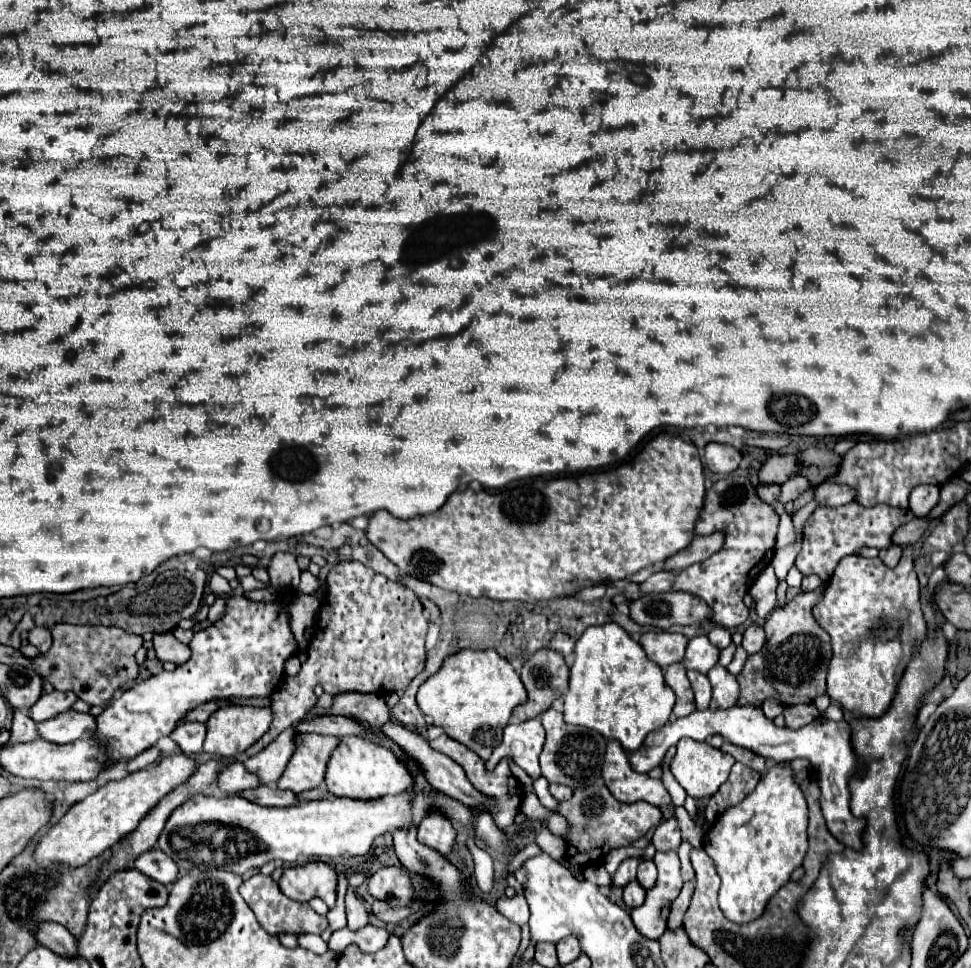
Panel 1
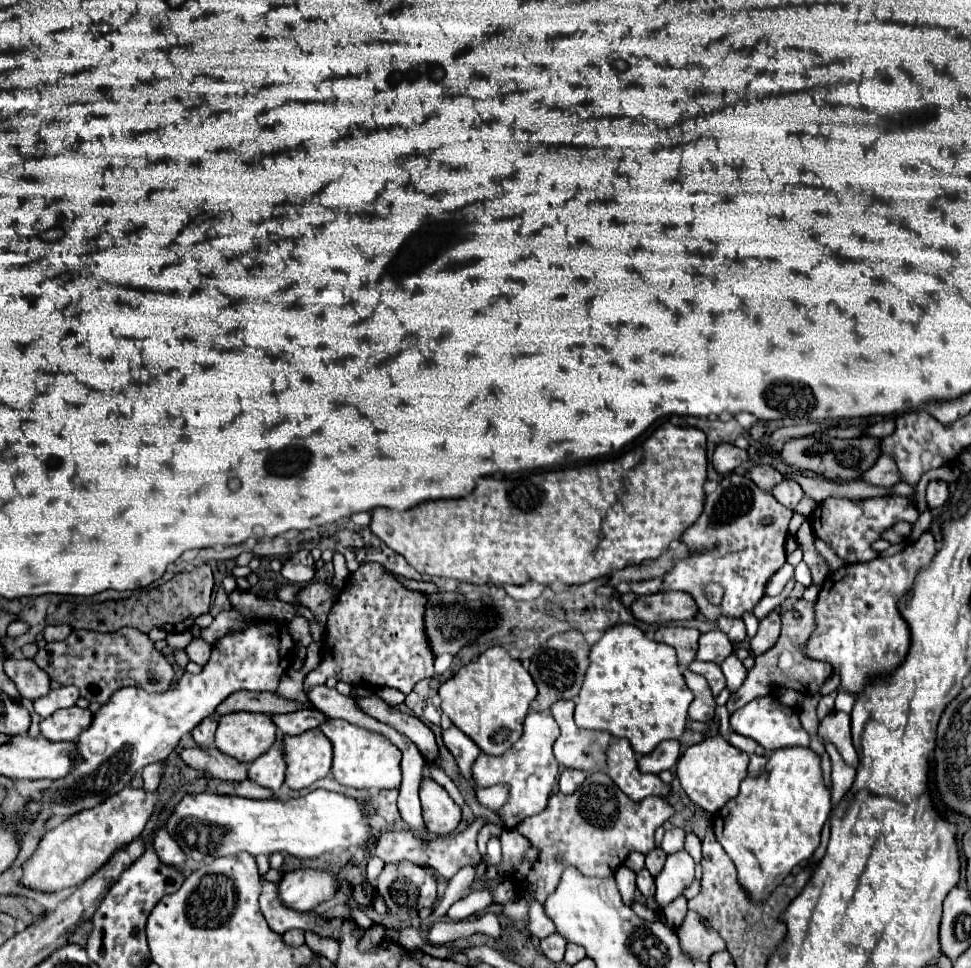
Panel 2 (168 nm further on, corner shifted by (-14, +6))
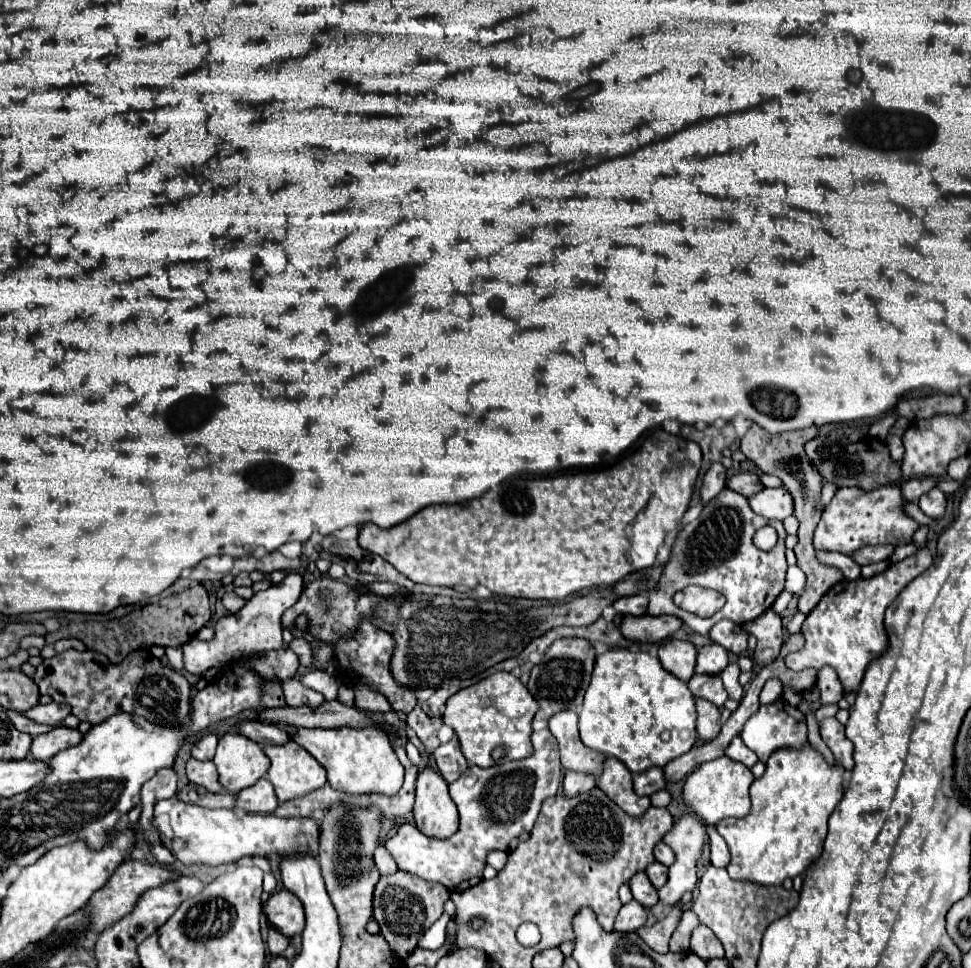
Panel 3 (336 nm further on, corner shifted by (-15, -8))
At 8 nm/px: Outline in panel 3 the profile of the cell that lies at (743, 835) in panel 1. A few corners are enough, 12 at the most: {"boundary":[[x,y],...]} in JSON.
{"boundary":[[775,750],[715,826],[729,876],[779,886],[821,854],[841,764]]}

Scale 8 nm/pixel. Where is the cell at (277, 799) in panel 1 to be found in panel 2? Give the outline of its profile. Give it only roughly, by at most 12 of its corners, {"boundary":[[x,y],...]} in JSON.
{"boundary":[[250,780],[230,782],[228,794],[272,798],[274,792]]}

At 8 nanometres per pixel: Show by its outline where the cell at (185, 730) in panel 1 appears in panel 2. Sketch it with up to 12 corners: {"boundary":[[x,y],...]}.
{"boundary":[[214,718],[202,720],[192,738],[198,746],[208,748],[214,744],[218,722]]}

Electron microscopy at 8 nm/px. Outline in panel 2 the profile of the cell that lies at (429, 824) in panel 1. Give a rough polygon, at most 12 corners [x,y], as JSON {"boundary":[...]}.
{"boundary":[[426,778],[420,796],[428,832],[450,836],[462,816],[448,792]]}

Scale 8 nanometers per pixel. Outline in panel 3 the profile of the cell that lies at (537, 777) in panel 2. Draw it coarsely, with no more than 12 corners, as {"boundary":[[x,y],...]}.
{"boundary":[[555,736],[533,756],[471,766],[453,784],[459,830],[401,824],[399,870],[451,892],[483,880],[491,850],[525,842],[561,786]]}

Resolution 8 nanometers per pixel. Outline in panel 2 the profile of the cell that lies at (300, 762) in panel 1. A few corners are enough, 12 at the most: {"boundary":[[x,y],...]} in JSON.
{"boundary":[[320,728],[284,736],[286,784],[330,774],[332,742]]}

